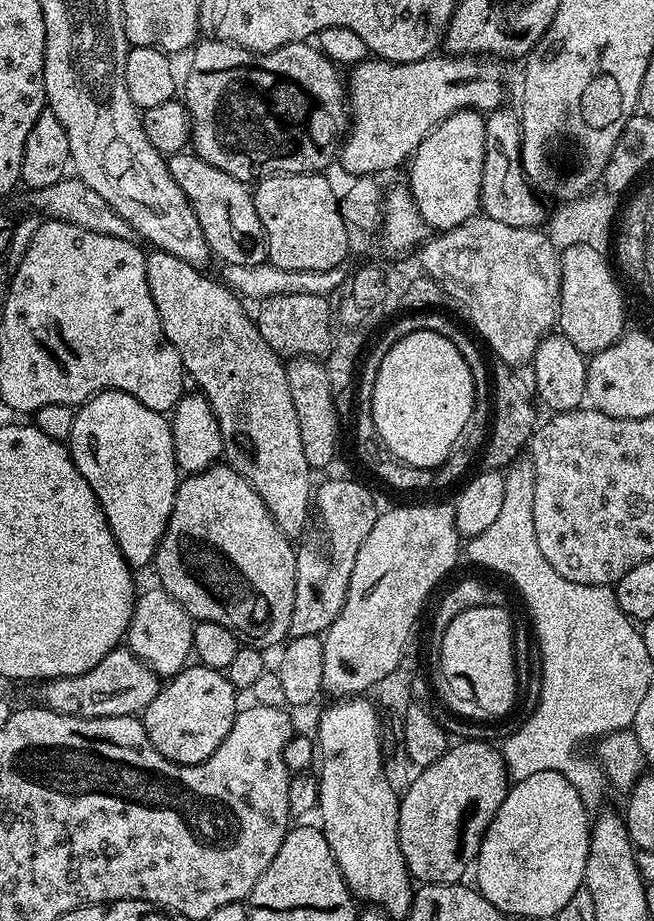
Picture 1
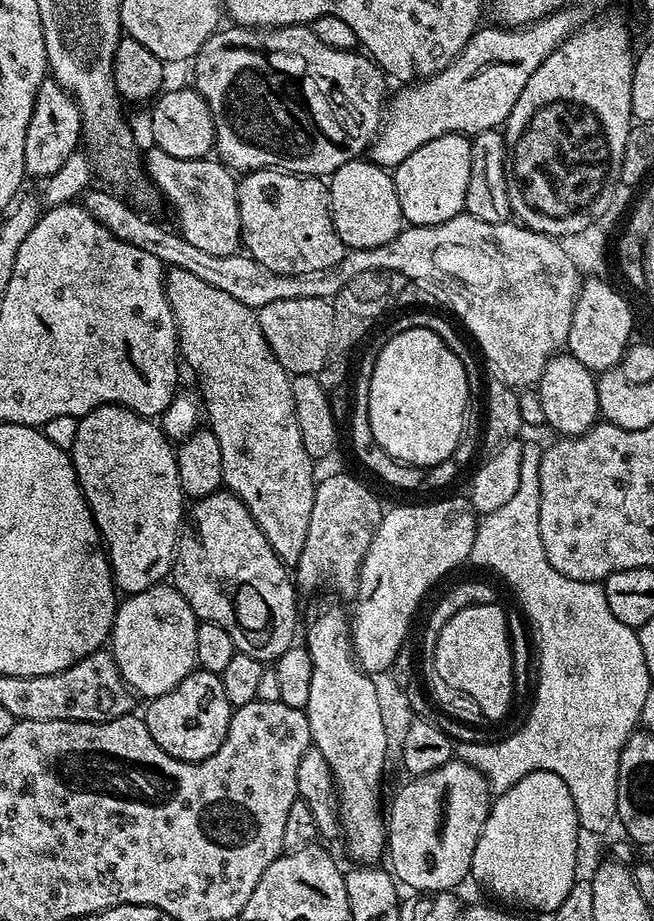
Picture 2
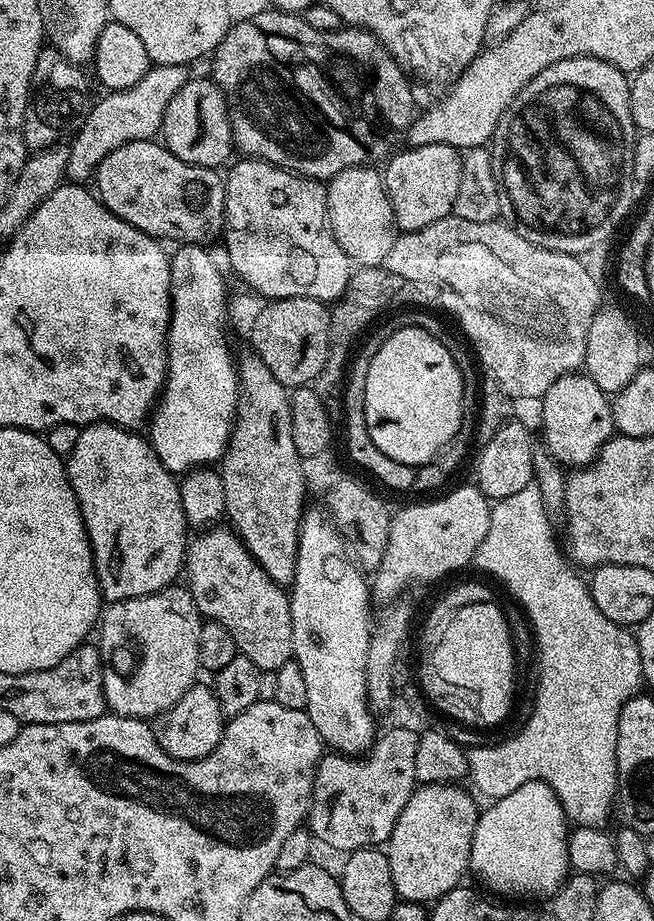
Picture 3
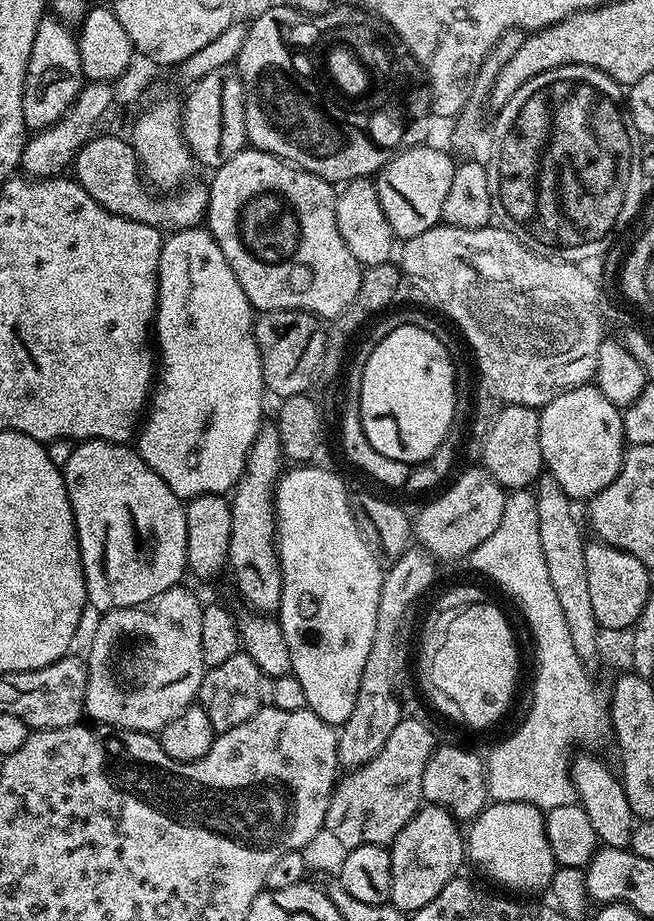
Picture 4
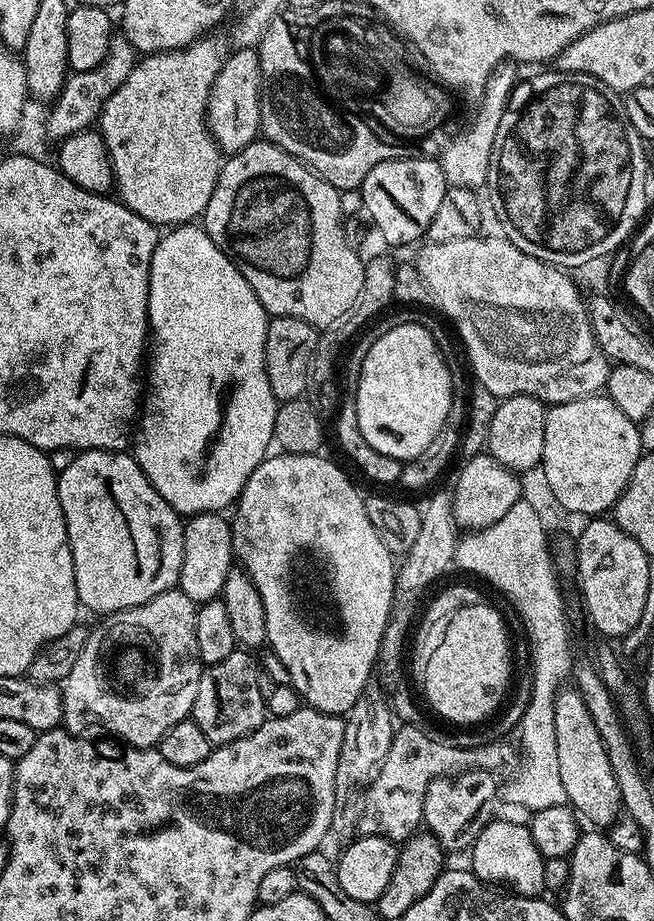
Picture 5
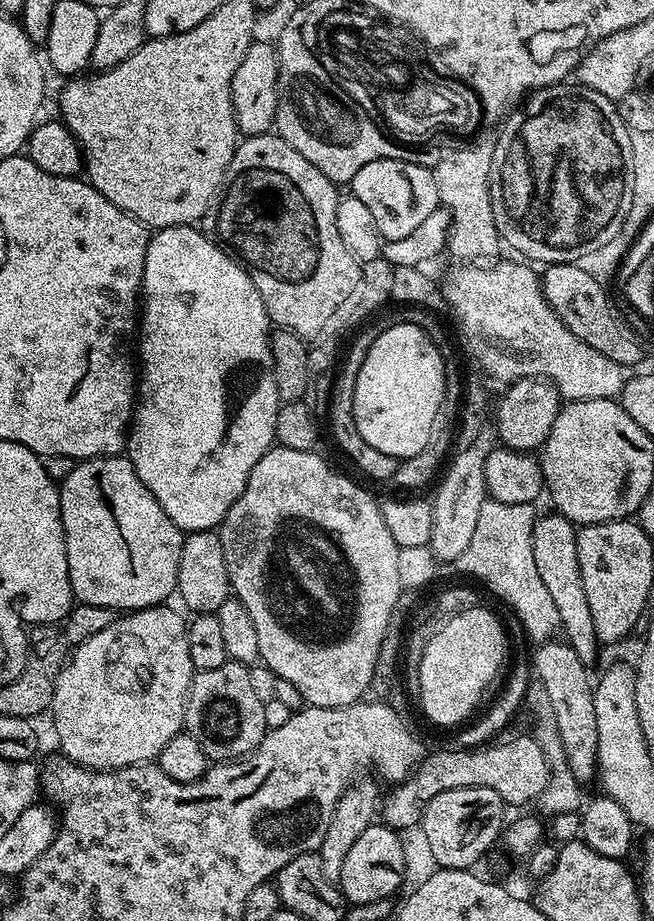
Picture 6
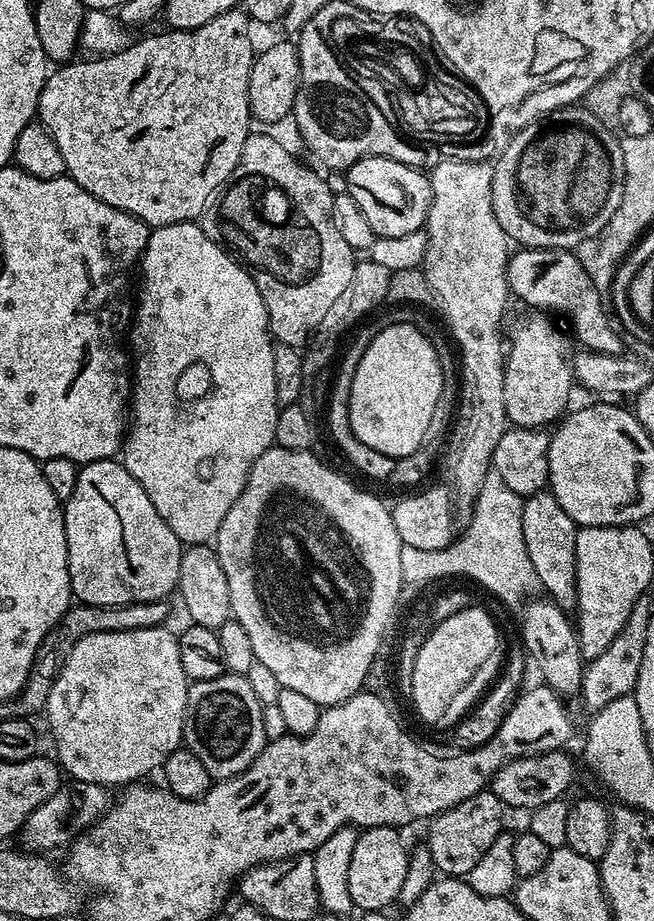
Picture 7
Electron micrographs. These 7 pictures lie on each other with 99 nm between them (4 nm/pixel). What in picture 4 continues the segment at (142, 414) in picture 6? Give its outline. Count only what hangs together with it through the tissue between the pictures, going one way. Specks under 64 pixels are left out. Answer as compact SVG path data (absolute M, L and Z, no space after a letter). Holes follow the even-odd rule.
M204 226L182 228L173 231L169 236L172 237L169 240L167 237L160 245L160 261L158 262L158 294L156 295L156 319L154 321L154 344L158 349L158 383L151 393L150 403L147 405L146 415L143 417L142 427L138 432L138 441L140 440L138 451L146 462L146 466L150 466L150 470L154 470L154 474L158 474L158 478L162 478L166 486L170 486L170 490L174 490L179 500L187 502L196 496L206 494L224 496L235 489L248 461L250 446L254 446L254 438L258 438L266 420L264 417L266 389L256 341L254 309L252 303L246 298L246 290L242 290L234 270L230 270L230 262L226 262L226 254L222 254L218 242Z

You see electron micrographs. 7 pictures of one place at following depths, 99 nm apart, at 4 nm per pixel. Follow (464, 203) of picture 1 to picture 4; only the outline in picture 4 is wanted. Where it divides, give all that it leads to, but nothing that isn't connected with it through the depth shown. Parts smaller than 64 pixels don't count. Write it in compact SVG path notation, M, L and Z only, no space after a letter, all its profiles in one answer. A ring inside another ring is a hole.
M417 146L400 152L388 161L374 177L374 185L382 213L392 227L392 232L401 241L430 230L442 220L442 205L446 203L446 194L450 182L454 179L457 161L451 160L440 148Z

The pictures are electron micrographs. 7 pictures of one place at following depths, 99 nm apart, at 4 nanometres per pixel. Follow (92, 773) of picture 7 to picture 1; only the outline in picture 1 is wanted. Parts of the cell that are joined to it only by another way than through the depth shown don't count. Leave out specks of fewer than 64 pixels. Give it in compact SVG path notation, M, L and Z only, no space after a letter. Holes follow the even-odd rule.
M153 586L149 592L144 592L135 597L132 606L132 617L130 618L130 626L126 637L126 646L136 657L148 667L151 672L156 673L161 678L171 678L177 676L180 671L189 663L192 651L192 629L194 621L188 615L187 610L182 607L174 597L163 588Z

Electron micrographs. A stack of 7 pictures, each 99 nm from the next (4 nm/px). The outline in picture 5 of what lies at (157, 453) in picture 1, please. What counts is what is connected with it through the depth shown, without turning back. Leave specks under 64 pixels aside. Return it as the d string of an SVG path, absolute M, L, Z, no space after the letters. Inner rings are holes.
M77 451L74 462L57 475L56 489L66 518L78 598L87 611L121 612L179 585L184 520L150 486L135 456L127 451Z

